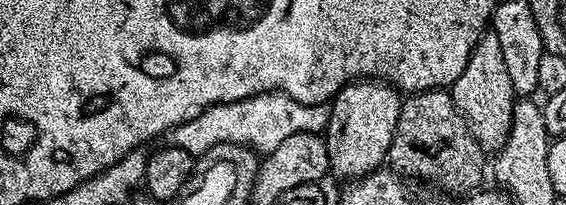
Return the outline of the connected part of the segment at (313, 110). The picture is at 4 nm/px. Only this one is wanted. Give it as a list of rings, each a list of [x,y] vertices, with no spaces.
[[[259,93],[234,103],[222,103],[202,111],[194,119],[168,130],[167,144],[193,155],[201,155],[216,144],[240,144],[265,155],[295,132],[323,134],[328,127],[329,106],[298,103],[288,93]]]

